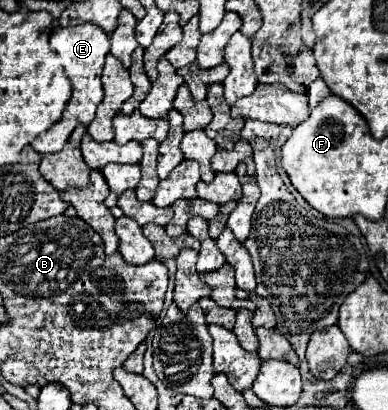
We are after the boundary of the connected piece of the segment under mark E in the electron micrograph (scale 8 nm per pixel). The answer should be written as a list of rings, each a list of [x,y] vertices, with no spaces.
[[[79,24],[79,26],[67,26],[67,28],[55,28],[51,34],[51,48],[59,54],[63,68],[71,80],[73,86],[73,96],[67,104],[67,108],[63,110],[63,116],[59,122],[55,122],[45,134],[39,134],[31,146],[33,150],[37,150],[39,154],[55,154],[59,152],[67,138],[71,136],[71,132],[83,124],[87,126],[93,118],[95,118],[95,110],[103,100],[103,86],[101,86],[101,70],[103,70],[103,62],[105,56],[109,52],[109,38],[107,34],[93,26],[93,24]]]

